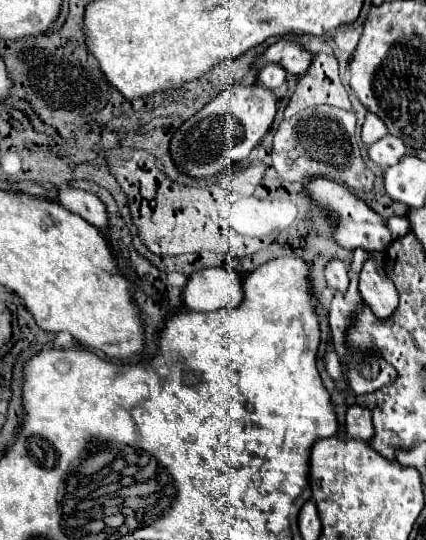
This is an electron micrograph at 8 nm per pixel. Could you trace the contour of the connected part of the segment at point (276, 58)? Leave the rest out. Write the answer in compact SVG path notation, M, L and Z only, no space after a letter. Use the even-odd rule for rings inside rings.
M281 38L273 46L269 46L263 54L259 54L253 66L261 68L267 64L279 64L289 74L289 78L295 78L309 68L309 62L311 62L311 54L305 52L303 46L299 46L293 40Z

